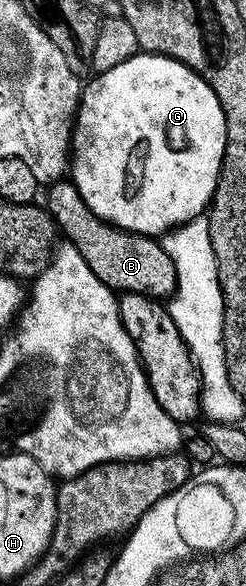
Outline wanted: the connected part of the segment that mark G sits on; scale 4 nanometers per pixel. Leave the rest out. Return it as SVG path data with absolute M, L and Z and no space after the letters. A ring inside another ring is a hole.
M147 52L135 54L130 60L110 68L110 72L96 74L93 79L89 86L87 83L83 87L80 109L76 112L70 143L70 181L78 188L82 200L86 200L90 211L96 213L101 220L119 226L123 230L149 236L163 235L169 230L176 229L183 222L189 222L191 218L201 217L207 211L212 201L212 194L216 191L216 181L224 159L224 113L222 104L210 88L210 84L206 84L206 80L202 80L190 68L186 68L186 64L161 54Z

